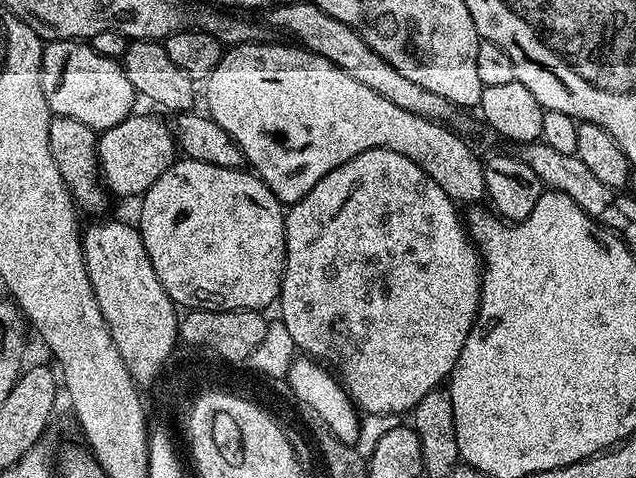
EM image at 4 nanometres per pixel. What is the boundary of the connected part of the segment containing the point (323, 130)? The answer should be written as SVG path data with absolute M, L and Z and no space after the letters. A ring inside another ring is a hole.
M271 44L237 45L224 52L217 67L205 79L206 112L215 120L217 127L234 139L243 152L244 162L284 206L294 205L316 183L325 179L329 171L341 167L341 163L349 163L349 159L370 149L388 149L405 155L405 159L417 163L417 167L428 173L437 187L441 187L441 191L445 191L445 195L449 195L456 203L479 203L486 198L483 161L459 138L462 136L456 130L426 121L424 117L409 111L401 111L397 103L389 103L389 99L377 95L377 91L369 91L365 83L357 83L353 75L345 75L345 71L329 63L329 59L310 53L298 44Z

